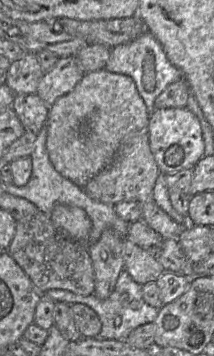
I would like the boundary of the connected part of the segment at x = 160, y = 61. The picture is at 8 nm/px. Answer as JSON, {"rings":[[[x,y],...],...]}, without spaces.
{"rings":[[[150,32],[140,35],[129,43],[111,48],[105,69],[112,73],[128,75],[134,80],[149,116],[155,110],[155,100],[160,93],[169,84],[184,78],[182,72],[169,61],[160,42]]]}

